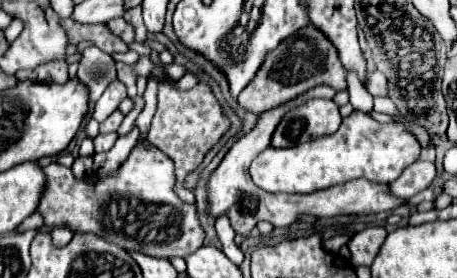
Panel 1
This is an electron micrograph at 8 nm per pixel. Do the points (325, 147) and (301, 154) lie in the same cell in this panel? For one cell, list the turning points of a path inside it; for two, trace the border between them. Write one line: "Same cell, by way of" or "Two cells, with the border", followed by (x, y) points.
Same cell, by way of (313, 151)

